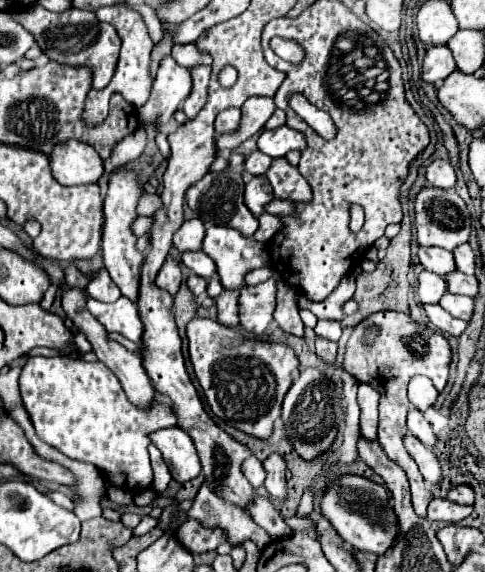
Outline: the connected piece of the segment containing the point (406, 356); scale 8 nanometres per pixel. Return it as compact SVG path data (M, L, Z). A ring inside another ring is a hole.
M380 311L364 319L352 333L346 355L344 355L344 369L358 381L368 383L380 393L380 421L378 421L378 443L382 445L384 453L404 469L410 481L410 493L412 493L412 505L414 511L420 517L426 517L426 507L432 501L432 493L428 491L414 459L404 447L402 437L406 437L406 415L408 409L412 407L408 397L406 397L406 387L408 381L414 375L424 375L432 379L434 387L442 393L446 389L448 373L450 373L450 363L452 363L452 351L450 343L444 335L434 333L430 327L418 325L410 315L406 313L396 313L396 311ZM366 325L378 325L378 337L374 343L366 343Z

